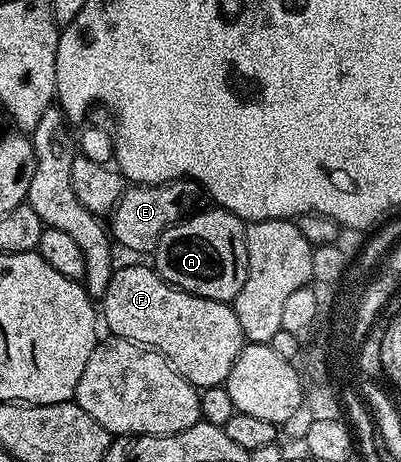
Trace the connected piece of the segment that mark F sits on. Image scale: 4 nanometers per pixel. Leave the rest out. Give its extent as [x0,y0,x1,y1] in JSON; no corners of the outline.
[99,266,247,389]

